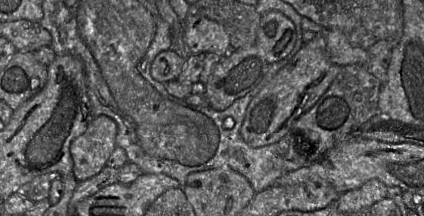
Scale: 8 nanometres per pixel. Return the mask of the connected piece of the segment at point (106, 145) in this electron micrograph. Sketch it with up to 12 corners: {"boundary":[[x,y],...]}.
{"boundary":[[91,117],[70,146],[77,181],[107,166],[117,146],[116,122]]}

